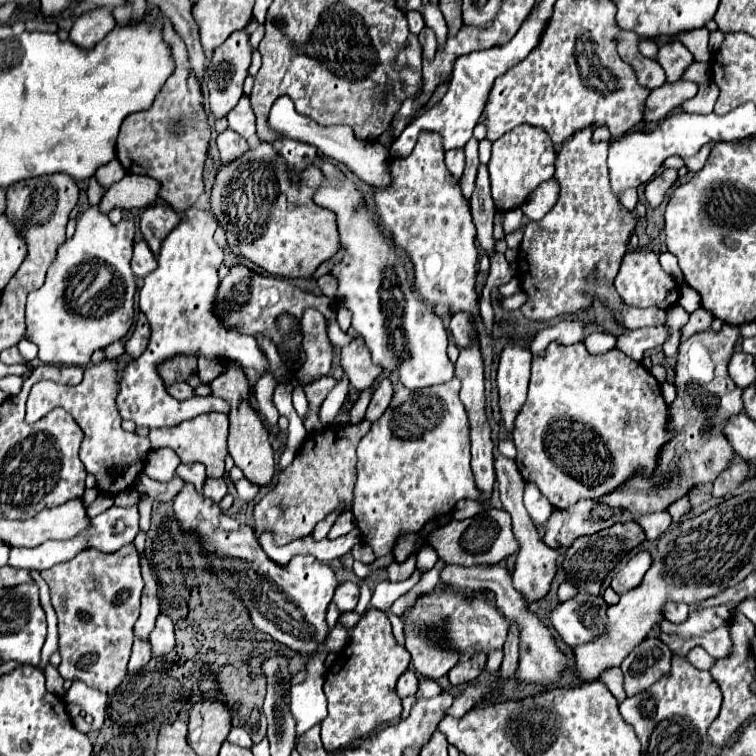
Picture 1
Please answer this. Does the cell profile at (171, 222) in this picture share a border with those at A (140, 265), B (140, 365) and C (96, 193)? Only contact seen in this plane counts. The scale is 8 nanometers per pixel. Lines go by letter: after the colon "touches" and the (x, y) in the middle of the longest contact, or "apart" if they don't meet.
A: touches (149, 247)
B: touches (168, 234)
C: apart

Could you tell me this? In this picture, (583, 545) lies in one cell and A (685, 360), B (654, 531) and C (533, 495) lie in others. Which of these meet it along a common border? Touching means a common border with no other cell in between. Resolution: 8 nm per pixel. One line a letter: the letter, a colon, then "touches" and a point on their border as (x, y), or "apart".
A: touches (598, 531)
B: touches (642, 528)
C: apart

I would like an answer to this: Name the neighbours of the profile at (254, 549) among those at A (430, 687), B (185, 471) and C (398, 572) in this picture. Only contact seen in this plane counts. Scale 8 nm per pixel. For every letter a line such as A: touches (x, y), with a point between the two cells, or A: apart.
A: apart
B: touches (194, 487)
C: apart

